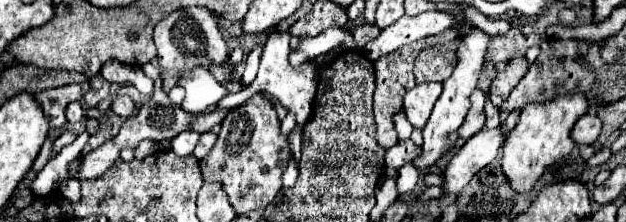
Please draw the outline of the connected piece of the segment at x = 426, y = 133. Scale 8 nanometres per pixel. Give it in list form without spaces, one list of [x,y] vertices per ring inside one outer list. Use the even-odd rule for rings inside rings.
[[[465,25],[465,31],[463,31],[463,39],[459,43],[459,51],[457,51],[457,67],[453,71],[453,75],[449,79],[443,81],[443,93],[439,97],[439,101],[435,103],[435,109],[427,121],[427,125],[423,127],[423,153],[413,161],[413,165],[421,171],[433,167],[441,157],[445,157],[449,153],[449,149],[459,149],[463,145],[463,141],[459,143],[459,139],[451,145],[449,143],[449,133],[455,133],[463,121],[465,121],[465,115],[469,111],[469,97],[477,85],[477,77],[481,73],[481,67],[483,67],[483,57],[485,57],[485,51],[487,51],[487,43],[491,41],[491,37],[487,33],[483,33],[481,29],[475,29],[475,27],[469,27]]]

